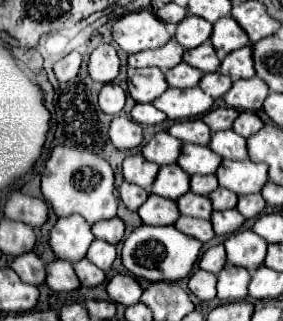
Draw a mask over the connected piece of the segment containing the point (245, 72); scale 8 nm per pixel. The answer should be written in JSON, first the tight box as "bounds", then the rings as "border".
{"bounds":[221,46,255,80],"border":[[[243,46],[231,54],[227,54],[221,60],[221,74],[239,80],[239,78],[253,78],[255,76],[255,68],[253,68],[253,60],[251,60],[251,46]]]}

